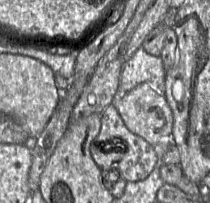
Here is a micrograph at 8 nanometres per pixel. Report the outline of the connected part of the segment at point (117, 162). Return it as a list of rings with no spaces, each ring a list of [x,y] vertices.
[[[112,103],[101,113],[101,129],[90,144],[90,153],[101,170],[116,170],[127,182],[144,180],[159,163],[153,146],[128,130]]]

